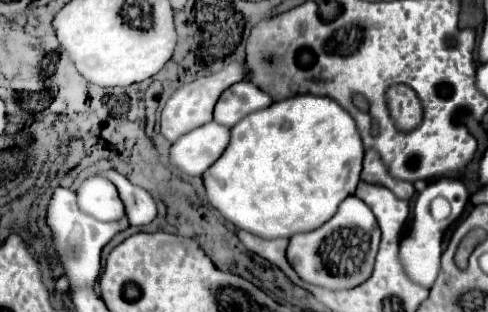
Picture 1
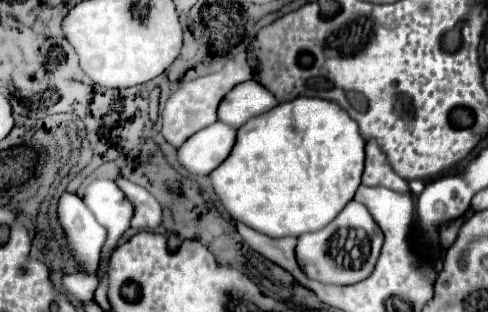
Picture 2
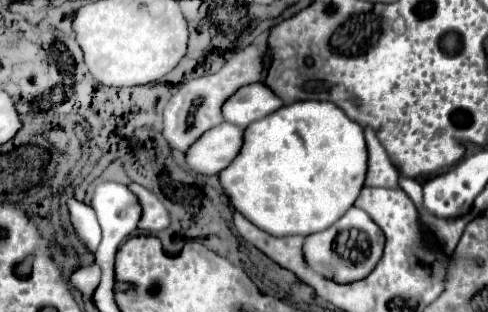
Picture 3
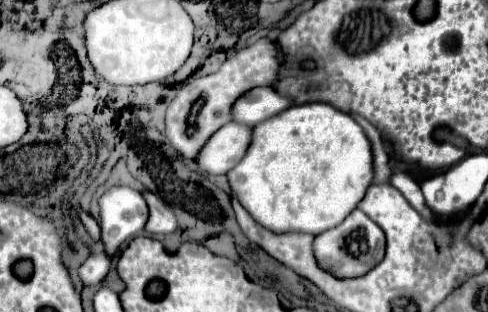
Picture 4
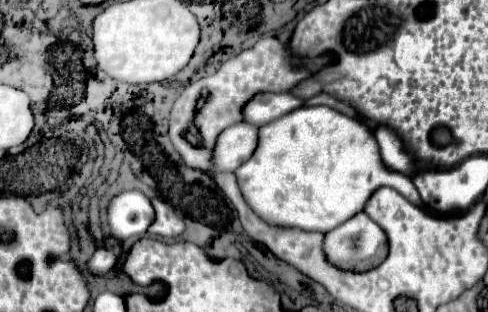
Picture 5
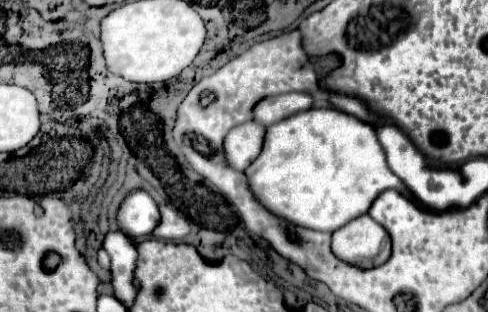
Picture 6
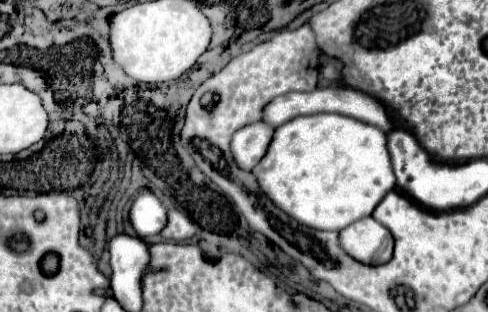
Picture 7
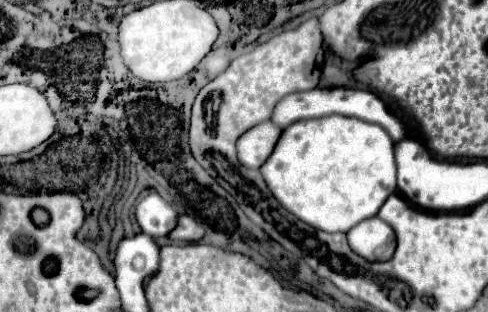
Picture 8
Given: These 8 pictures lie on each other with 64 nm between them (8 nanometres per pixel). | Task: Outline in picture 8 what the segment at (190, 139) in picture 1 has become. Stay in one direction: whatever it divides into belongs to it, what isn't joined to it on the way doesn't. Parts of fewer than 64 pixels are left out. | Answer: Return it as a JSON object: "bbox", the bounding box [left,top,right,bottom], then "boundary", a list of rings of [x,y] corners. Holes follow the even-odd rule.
{"bbox":[236,120,282,168],"boundary":[[[270,120],[250,128],[246,134],[240,136],[240,140],[236,144],[238,160],[246,168],[260,168],[272,154],[272,148],[276,146],[280,132],[282,132],[282,128],[272,124]]]}

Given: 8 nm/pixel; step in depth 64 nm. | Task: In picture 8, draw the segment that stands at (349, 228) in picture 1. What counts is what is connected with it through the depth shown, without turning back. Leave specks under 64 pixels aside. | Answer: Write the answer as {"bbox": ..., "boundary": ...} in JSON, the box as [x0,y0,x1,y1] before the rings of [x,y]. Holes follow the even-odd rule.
{"bbox":[346,216,396,262],"boundary":[[[378,216],[360,222],[346,236],[350,248],[370,262],[388,260],[396,250],[396,234]]]}

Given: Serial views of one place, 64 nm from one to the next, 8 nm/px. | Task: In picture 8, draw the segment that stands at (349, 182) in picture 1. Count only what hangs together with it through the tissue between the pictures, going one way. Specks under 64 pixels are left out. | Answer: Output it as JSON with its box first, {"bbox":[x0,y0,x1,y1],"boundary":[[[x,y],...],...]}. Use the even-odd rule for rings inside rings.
{"bbox":[260,116,396,232],"boundary":[[[324,116],[314,120],[300,120],[282,132],[272,156],[260,168],[260,172],[276,200],[284,204],[284,208],[298,220],[326,232],[348,232],[362,220],[376,216],[386,198],[396,192],[394,140],[378,124],[370,124],[358,118]]]}

